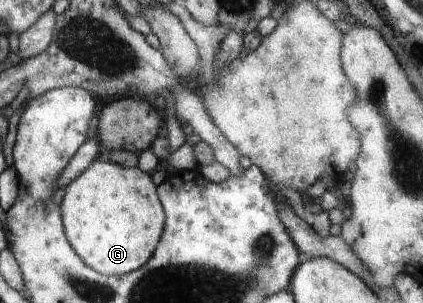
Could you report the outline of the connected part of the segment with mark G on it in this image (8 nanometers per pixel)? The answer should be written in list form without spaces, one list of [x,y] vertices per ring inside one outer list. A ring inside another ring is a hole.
[[[96,159],[66,186],[59,207],[72,248],[93,269],[108,276],[128,275],[146,264],[164,232],[156,186],[140,167],[124,168]]]

